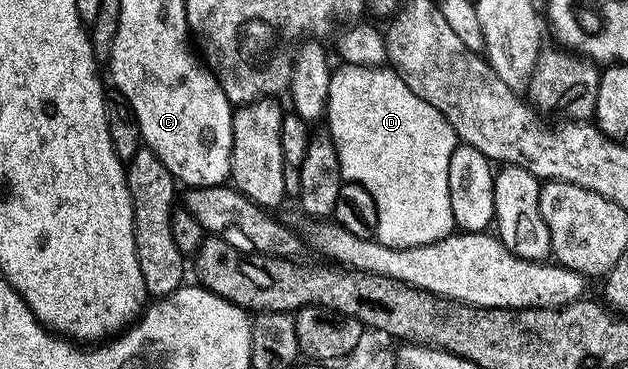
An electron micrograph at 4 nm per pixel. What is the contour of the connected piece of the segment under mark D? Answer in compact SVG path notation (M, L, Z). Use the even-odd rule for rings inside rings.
M341 64L338 67L338 70L336 67L329 75L329 100L325 109L327 123L329 122L327 133L336 145L336 154L339 156L342 179L355 182L361 187L367 188L369 194L375 200L376 241L383 243L385 247L411 248L449 237L456 227L449 198L448 172L449 160L451 160L454 150L459 145L457 133L454 132L449 121L440 112L435 108L431 108L431 104L427 104L427 100L415 96L415 92L411 92L411 88L407 88L407 84L396 70L385 66L350 66L348 64Z

